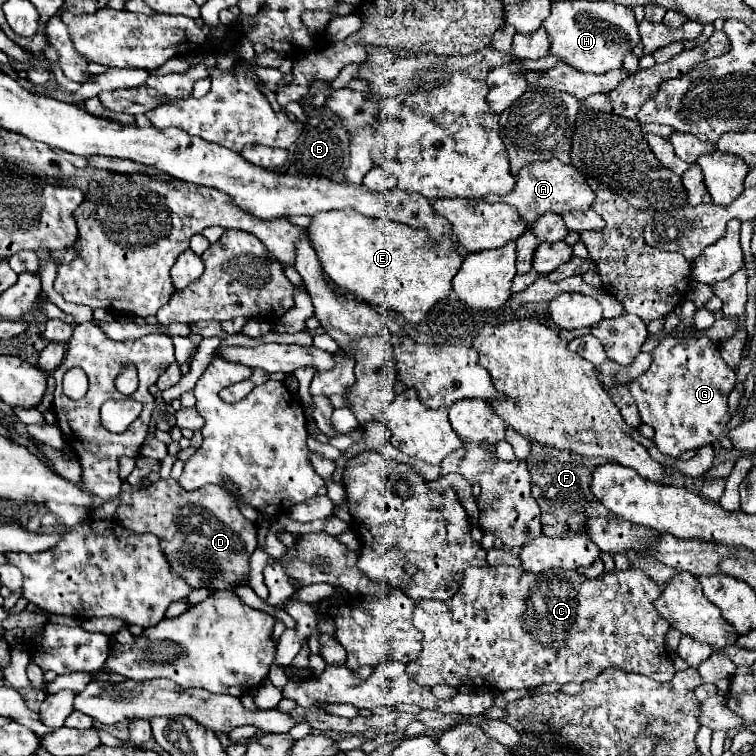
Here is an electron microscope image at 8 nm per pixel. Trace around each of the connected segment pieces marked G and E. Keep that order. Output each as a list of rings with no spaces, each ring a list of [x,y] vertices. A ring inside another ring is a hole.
[[[664,336],[652,356],[654,360],[650,368],[642,376],[634,378],[628,388],[636,400],[642,422],[650,424],[656,430],[654,444],[658,446],[658,450],[670,458],[678,458],[686,450],[698,450],[706,444],[714,444],[728,424],[728,394],[736,386],[734,370],[730,370],[728,364],[722,360],[718,344],[706,336],[692,340]]]
[[[332,210],[314,214],[312,222],[308,226],[312,248],[316,250],[316,256],[324,268],[324,272],[332,278],[336,286],[342,286],[348,292],[354,292],[360,300],[368,304],[376,304],[388,310],[394,310],[400,314],[406,322],[418,324],[424,320],[426,312],[442,298],[446,298],[452,290],[452,278],[460,270],[462,254],[458,254],[450,242],[450,238],[442,238],[440,242],[432,242],[426,230],[412,230],[410,226],[390,222],[390,220],[378,220],[364,214],[358,214],[356,210]]]

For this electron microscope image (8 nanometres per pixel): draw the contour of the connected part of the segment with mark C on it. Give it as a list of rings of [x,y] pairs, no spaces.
[[[470,566],[464,574],[462,586],[458,588],[458,592],[446,600],[422,600],[416,610],[414,610],[414,626],[422,630],[424,640],[422,640],[422,652],[416,660],[412,660],[406,666],[406,674],[422,688],[432,688],[436,684],[448,684],[448,686],[490,686],[496,688],[498,692],[506,692],[506,690],[532,690],[538,688],[542,684],[568,684],[568,682],[586,682],[596,678],[598,672],[606,670],[606,668],[620,668],[624,672],[636,672],[636,674],[644,674],[652,680],[670,680],[674,676],[674,666],[670,662],[670,658],[666,656],[666,648],[664,648],[664,636],[670,628],[670,624],[660,618],[660,614],[654,608],[654,600],[660,598],[662,594],[662,586],[658,586],[650,576],[646,576],[640,568],[628,568],[628,570],[612,570],[606,572],[594,580],[584,578],[582,574],[578,574],[576,570],[550,570],[550,572],[542,572],[542,574],[534,574],[534,572],[526,572],[522,568],[514,568],[514,566]]]

